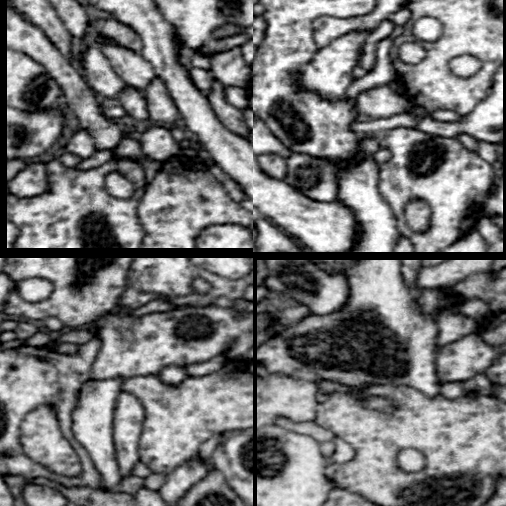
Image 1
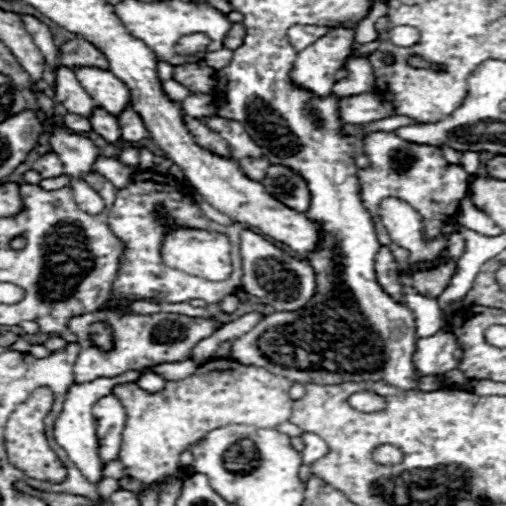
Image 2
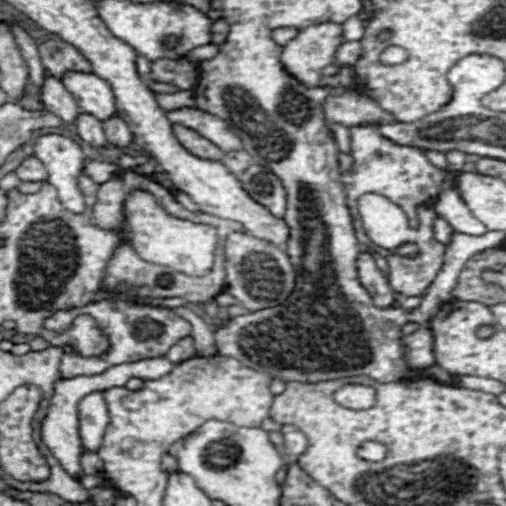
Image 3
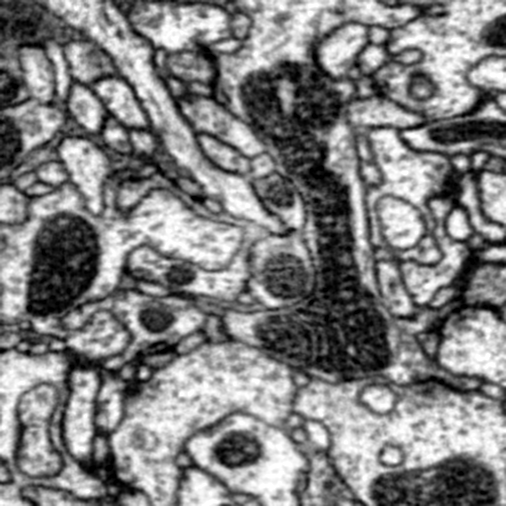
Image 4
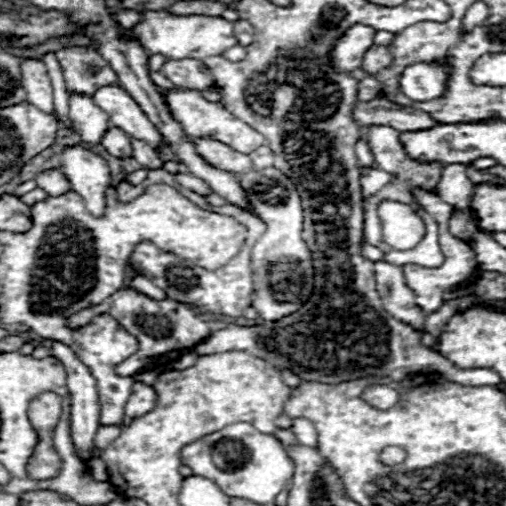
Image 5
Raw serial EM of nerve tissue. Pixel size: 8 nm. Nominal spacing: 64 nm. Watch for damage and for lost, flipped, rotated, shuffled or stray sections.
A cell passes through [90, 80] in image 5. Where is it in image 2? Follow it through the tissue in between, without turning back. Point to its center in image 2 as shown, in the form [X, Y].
[78, 53]

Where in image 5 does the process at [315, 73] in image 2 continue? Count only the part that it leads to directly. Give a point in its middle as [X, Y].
[347, 56]

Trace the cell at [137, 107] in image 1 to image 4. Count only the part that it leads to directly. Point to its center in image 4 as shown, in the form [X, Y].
[117, 137]

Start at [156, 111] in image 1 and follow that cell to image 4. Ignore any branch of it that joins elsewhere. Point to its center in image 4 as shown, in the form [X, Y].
[145, 145]

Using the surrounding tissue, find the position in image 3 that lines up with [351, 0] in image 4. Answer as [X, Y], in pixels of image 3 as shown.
[331, 0]

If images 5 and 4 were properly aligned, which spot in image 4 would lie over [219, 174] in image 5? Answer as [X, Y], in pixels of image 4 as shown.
[223, 180]

